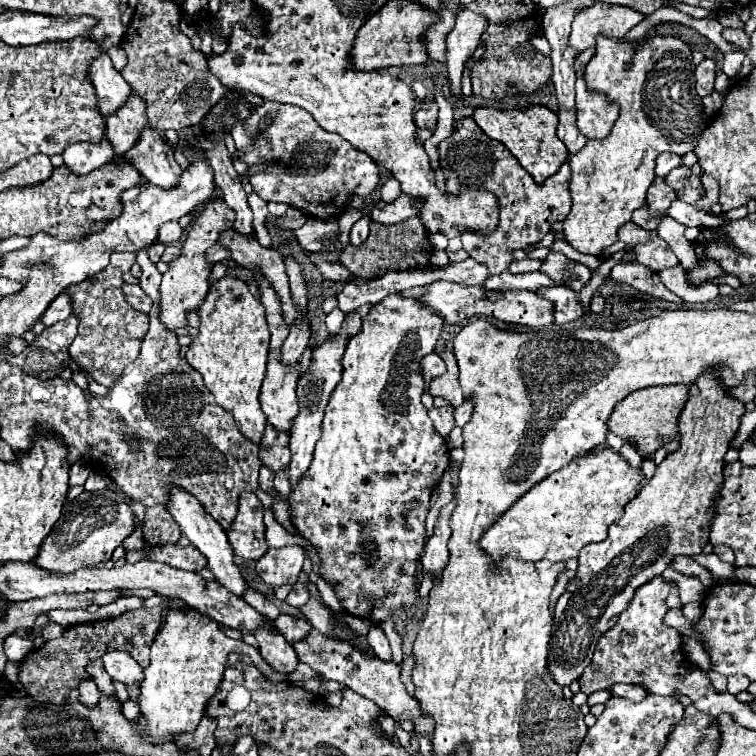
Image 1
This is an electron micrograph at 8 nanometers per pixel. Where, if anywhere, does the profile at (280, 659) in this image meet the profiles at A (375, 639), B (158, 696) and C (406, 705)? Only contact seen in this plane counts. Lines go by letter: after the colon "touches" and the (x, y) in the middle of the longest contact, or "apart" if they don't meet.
A: apart
B: touches (264, 660)
C: touches (295, 651)

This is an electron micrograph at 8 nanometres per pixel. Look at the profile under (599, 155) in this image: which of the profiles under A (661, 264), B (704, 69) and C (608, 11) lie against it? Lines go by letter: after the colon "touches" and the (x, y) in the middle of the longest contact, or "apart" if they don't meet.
A: touches (620, 227)
B: touches (695, 84)
C: touches (605, 35)

